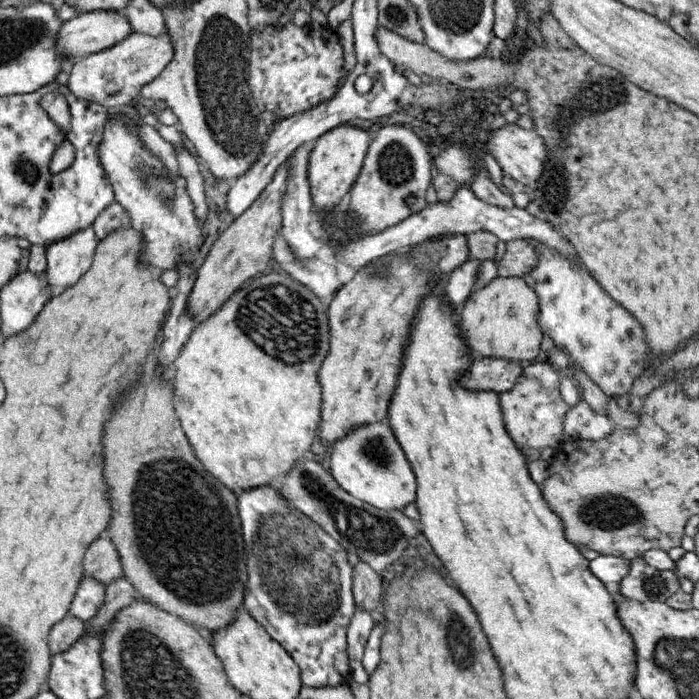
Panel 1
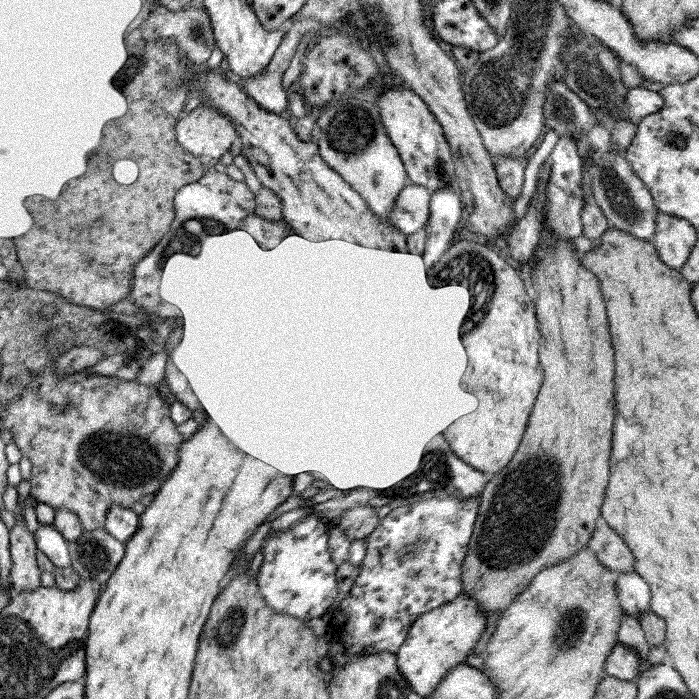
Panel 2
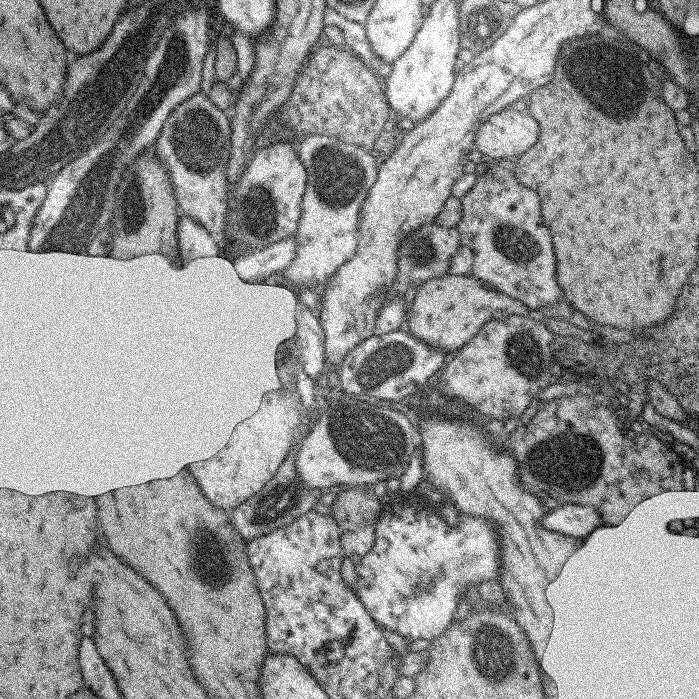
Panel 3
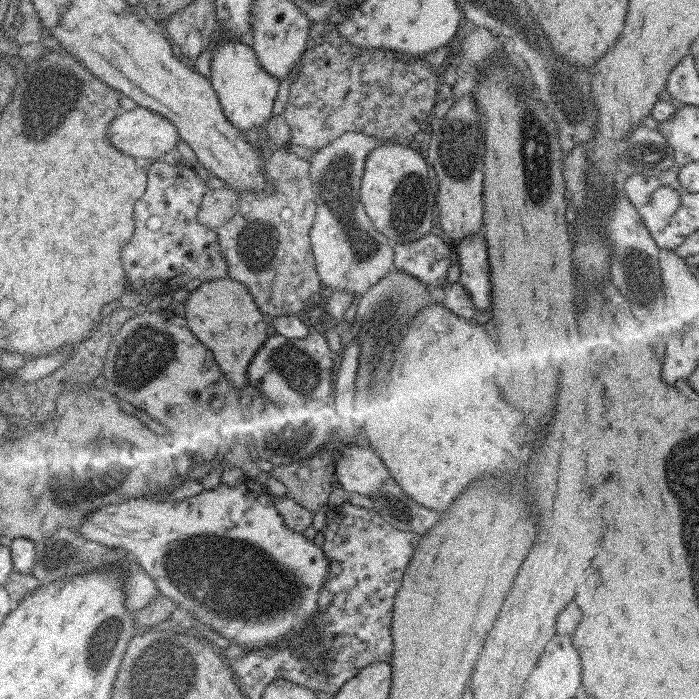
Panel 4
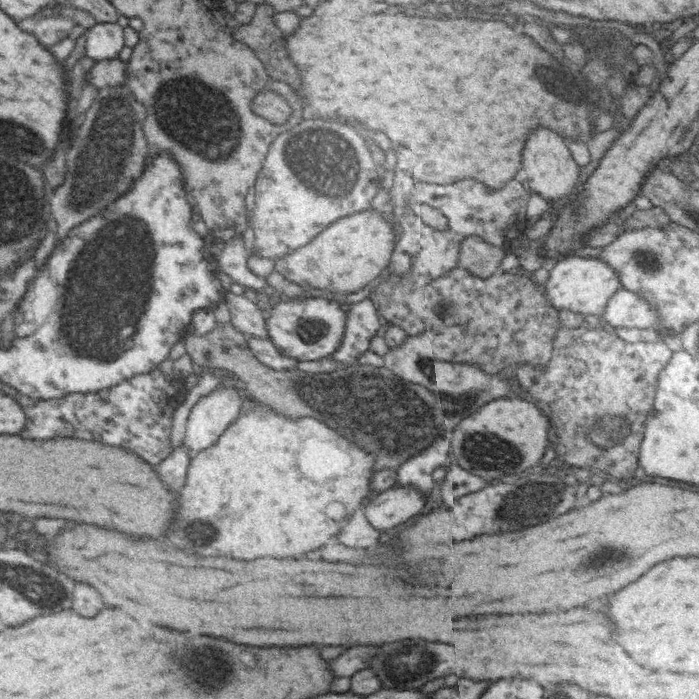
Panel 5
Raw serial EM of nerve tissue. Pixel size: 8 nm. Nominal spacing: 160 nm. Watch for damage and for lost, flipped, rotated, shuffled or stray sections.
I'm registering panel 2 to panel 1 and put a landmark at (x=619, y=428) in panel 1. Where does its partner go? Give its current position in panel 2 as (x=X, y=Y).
(x=112, y=360)

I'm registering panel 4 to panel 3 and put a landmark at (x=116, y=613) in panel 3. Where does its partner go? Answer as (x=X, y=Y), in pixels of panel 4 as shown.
(x=544, y=605)

